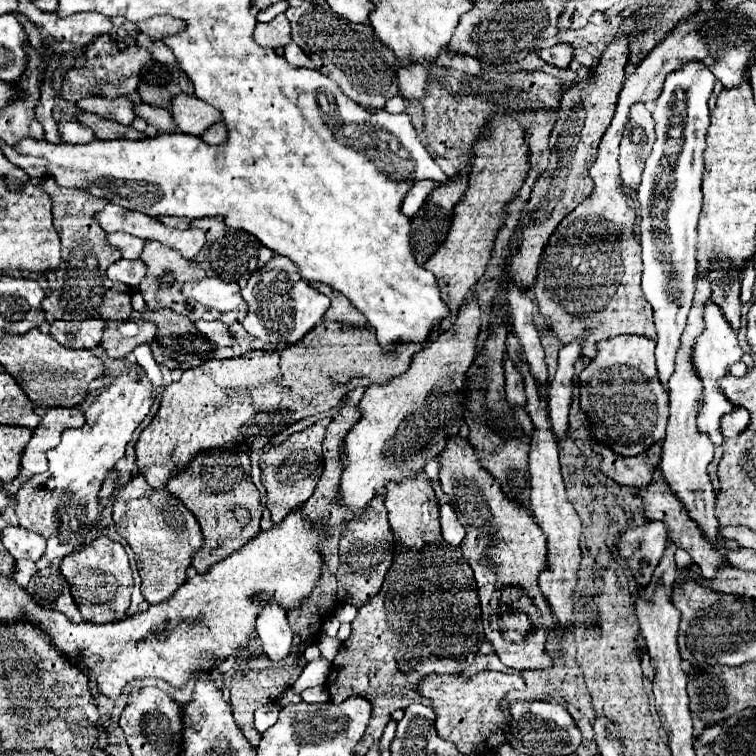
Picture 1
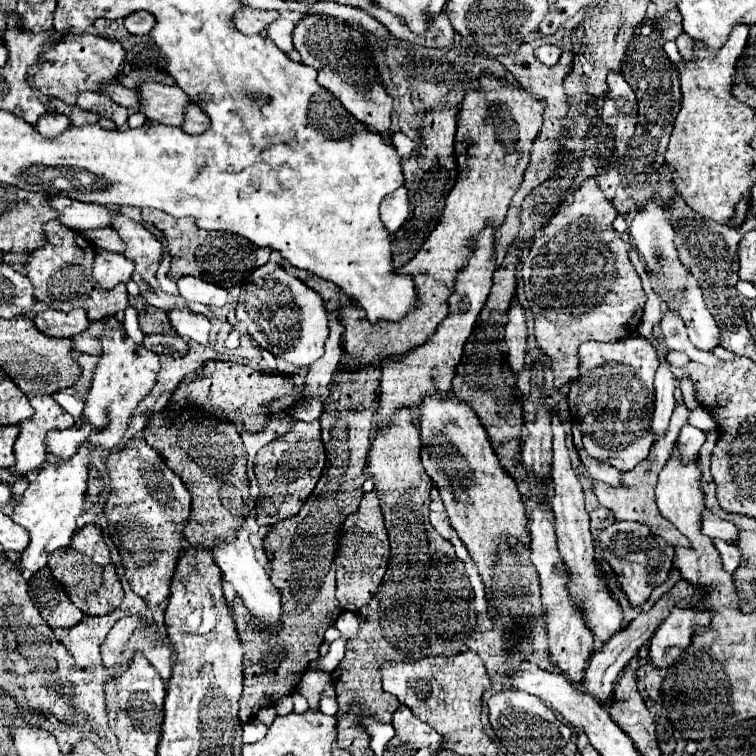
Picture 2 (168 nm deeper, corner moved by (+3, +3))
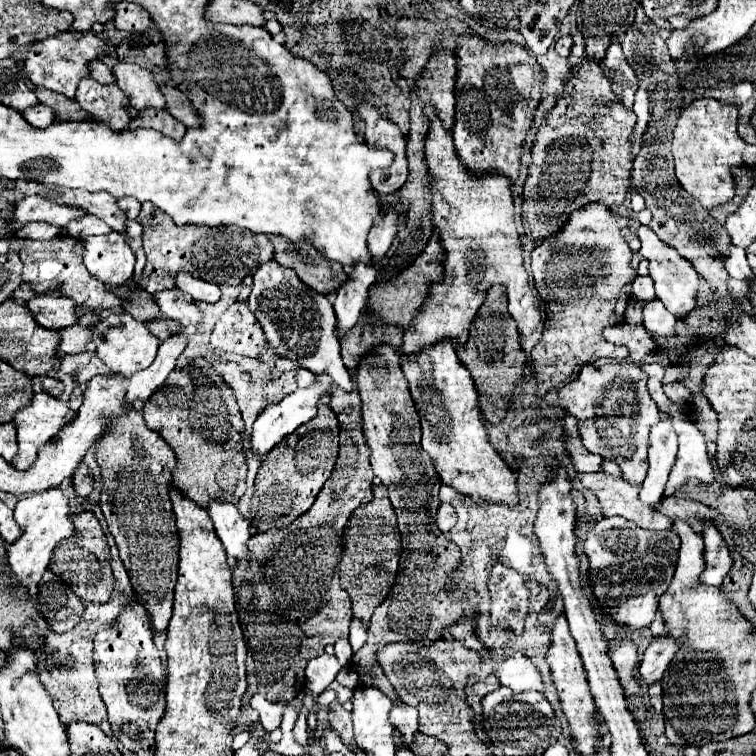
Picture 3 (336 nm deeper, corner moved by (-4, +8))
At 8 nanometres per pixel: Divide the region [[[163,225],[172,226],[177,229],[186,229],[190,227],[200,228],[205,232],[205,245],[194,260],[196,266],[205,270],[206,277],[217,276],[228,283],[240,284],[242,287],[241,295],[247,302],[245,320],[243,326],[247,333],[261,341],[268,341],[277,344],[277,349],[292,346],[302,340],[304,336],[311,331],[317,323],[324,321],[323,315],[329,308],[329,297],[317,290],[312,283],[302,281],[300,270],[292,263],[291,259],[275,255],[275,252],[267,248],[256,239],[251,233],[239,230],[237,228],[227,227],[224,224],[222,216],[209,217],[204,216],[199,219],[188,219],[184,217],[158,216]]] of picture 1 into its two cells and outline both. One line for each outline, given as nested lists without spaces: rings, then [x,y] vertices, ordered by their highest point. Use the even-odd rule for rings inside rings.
[[[158,216],[158,219],[166,226],[172,226],[177,229],[194,227],[200,228],[205,232],[205,245],[203,245],[194,263],[205,270],[206,277],[217,276],[228,283],[236,283],[240,284],[240,287],[244,287],[255,272],[263,268],[265,264],[268,264],[273,256],[276,256],[275,252],[260,243],[256,236],[253,236],[251,233],[227,227],[222,216],[204,216],[199,219]]]
[[[280,255],[273,256],[268,264],[265,264],[263,268],[260,268],[249,278],[247,285],[242,287],[241,295],[246,300],[248,307],[246,309],[247,316],[243,320],[245,330],[261,341],[276,343],[277,349],[292,346],[302,340],[317,323],[324,321],[323,315],[330,305],[329,297],[319,292],[312,286],[312,283],[302,281],[300,270],[295,263],[292,263],[291,259]]]

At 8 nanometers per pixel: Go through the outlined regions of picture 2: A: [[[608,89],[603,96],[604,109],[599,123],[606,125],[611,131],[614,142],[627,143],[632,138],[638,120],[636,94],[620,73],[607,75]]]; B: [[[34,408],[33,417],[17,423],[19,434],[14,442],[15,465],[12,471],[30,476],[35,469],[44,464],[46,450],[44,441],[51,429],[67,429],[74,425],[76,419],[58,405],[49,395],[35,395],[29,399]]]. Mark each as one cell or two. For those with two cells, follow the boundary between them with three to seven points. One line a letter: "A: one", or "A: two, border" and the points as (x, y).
A: one
B: one

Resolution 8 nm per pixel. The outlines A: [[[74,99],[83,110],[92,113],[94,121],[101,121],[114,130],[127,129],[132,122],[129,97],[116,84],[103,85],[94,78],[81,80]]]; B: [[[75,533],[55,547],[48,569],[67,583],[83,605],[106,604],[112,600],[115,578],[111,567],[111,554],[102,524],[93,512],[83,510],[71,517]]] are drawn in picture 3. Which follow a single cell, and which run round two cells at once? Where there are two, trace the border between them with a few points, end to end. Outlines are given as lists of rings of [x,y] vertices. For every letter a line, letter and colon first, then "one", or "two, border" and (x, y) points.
A: one
B: one

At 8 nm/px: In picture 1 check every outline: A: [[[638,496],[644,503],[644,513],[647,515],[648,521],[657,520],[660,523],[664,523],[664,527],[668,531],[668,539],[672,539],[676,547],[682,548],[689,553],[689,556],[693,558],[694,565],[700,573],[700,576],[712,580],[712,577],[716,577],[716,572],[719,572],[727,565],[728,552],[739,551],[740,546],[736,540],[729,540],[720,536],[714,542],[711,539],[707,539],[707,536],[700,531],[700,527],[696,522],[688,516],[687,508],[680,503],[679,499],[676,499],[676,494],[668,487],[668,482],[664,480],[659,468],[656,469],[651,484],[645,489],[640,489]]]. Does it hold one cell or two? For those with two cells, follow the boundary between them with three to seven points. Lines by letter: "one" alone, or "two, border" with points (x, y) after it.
A: one

